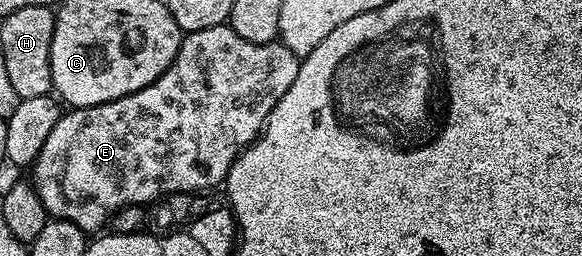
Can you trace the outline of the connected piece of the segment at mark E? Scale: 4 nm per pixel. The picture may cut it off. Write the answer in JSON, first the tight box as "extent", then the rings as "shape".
{"extent":[33,24,300,234],"shape":[[[218,24],[217,26],[209,26],[205,30],[186,33],[183,41],[179,43],[179,49],[173,58],[173,62],[149,86],[145,86],[128,96],[122,96],[97,106],[71,108],[68,111],[68,116],[67,113],[60,115],[57,126],[53,126],[49,138],[45,138],[45,146],[41,146],[39,156],[33,165],[33,171],[35,171],[33,183],[41,202],[45,206],[48,217],[73,222],[73,226],[77,226],[83,232],[95,234],[100,231],[98,228],[102,224],[104,227],[110,221],[112,214],[130,204],[147,206],[150,200],[157,199],[156,201],[158,201],[160,198],[166,198],[172,194],[181,192],[203,194],[211,190],[207,188],[215,188],[218,184],[220,187],[226,181],[235,157],[248,144],[253,143],[259,133],[263,131],[263,125],[267,122],[267,115],[273,110],[273,106],[277,106],[281,94],[285,94],[285,90],[289,90],[289,86],[293,86],[293,78],[297,78],[299,62],[300,57],[294,56],[283,43],[258,44],[257,42],[248,42],[227,24]]]}

